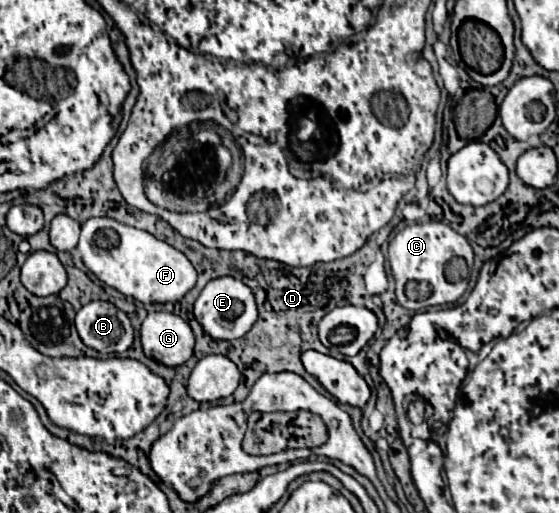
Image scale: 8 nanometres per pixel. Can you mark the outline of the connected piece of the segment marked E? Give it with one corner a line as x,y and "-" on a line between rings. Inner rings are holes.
221,276
221,278
209,280
207,286
201,290
199,298
195,300
193,314
195,314
197,322
203,326
203,330
211,338
217,338
217,340
243,338
251,330
255,320
259,318
253,290
233,276

